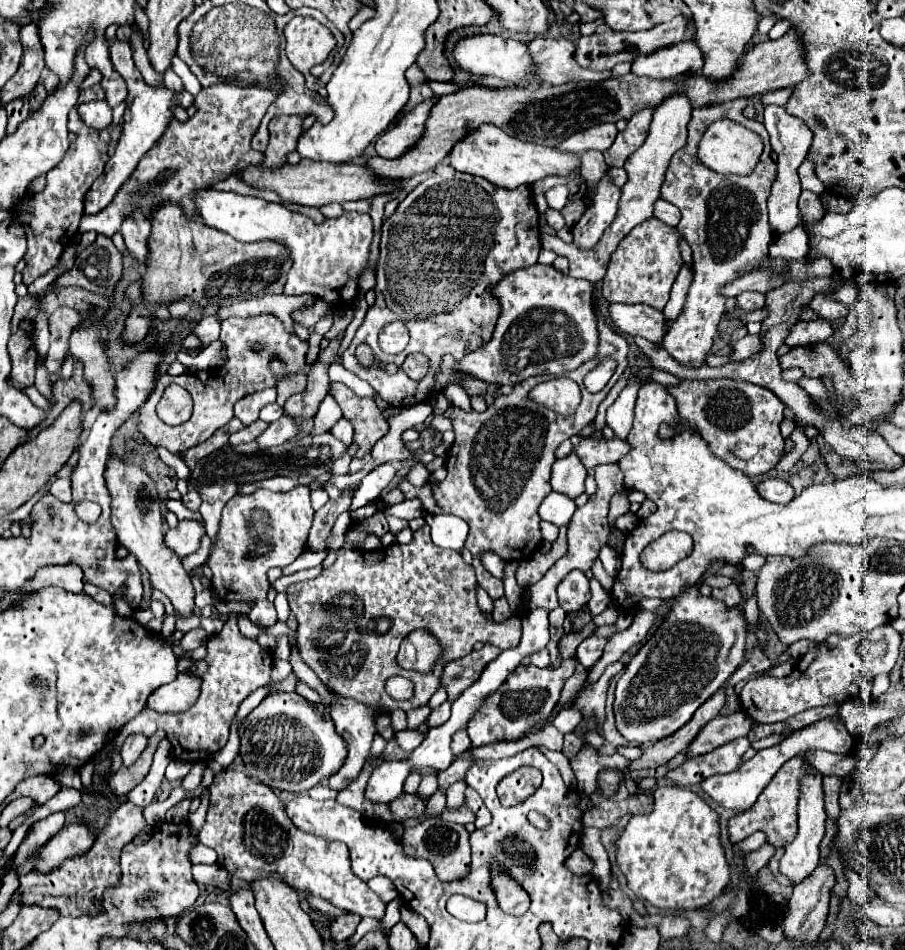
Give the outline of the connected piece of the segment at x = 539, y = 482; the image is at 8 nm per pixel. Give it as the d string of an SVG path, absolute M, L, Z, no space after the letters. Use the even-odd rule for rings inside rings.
M596 311L596 319L598 319L598 339L600 339L598 355L568 373L568 377L576 381L582 391L582 403L578 405L578 411L574 415L558 415L556 411L528 399L528 393L534 385L554 379L550 375L528 377L526 381L514 385L512 393L498 395L492 401L492 405L488 405L488 409L482 413L478 411L466 413L460 407L448 407L444 415L452 421L452 429L456 433L456 441L452 443L446 459L448 477L442 483L426 483L422 487L412 487L406 479L398 483L408 499L414 499L414 497L422 499L424 509L428 513L458 515L470 525L466 545L472 557L476 559L472 561L472 565L476 569L478 585L486 589L492 601L504 595L504 583L492 577L484 569L484 565L478 561L480 555L486 551L494 551L504 561L522 561L522 559L528 559L534 551L538 551L542 543L538 505L552 491L550 469L552 469L552 463L556 461L554 453L562 441L570 439L584 425L594 421L598 405L606 399L608 391L614 387L614 383L628 367L626 339L616 331L612 331L604 323L598 311ZM608 355L618 359L618 369L614 377L600 393L588 393L582 383L584 375L592 371L598 365L598 361Z

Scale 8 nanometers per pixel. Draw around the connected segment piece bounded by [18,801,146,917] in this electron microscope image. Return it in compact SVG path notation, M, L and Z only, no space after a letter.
M124 803L120 805L102 831L96 837L94 847L82 855L66 861L60 869L50 871L48 875L42 873L26 873L26 877L20 877L20 905L38 905L38 907L48 907L56 909L60 917L78 917L86 913L96 913L100 909L100 897L106 889L106 885L118 885L120 881L120 851L126 843L130 843L142 829L146 827L142 809L136 807L134 803Z

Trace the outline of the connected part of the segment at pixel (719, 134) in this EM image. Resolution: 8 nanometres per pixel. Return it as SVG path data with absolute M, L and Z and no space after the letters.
M721 119L714 122L703 134L697 151L697 157L706 167L720 175L750 175L764 151L764 143L760 135L754 131L734 123L729 119Z

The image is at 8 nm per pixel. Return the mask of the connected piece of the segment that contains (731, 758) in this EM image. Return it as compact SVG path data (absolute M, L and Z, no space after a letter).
M738 737L702 757L692 757L692 759L684 761L680 767L676 767L668 773L668 779L676 785L690 787L690 785L704 781L706 777L730 773L730 771L738 769L738 765L742 765L742 755L746 749L748 749L748 739Z

